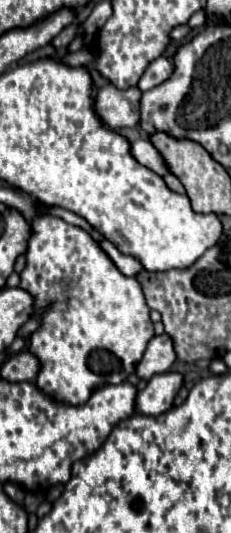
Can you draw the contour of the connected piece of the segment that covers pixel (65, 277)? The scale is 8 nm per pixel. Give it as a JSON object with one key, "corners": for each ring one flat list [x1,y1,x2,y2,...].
{"corners":[[41,216,31,222,25,256,27,264,21,272,19,288,33,296,35,312,43,314,39,328,31,334,27,344,27,350,39,360,35,386,57,402,79,406,85,404,101,386,125,382,127,376,135,372,147,342,155,336,141,284,135,278,123,276,89,232,71,226,57,216]]}

